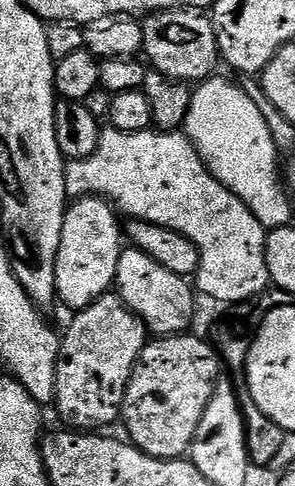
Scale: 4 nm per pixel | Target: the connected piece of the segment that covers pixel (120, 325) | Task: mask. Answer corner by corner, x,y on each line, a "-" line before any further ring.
110,292
102,296
99,300
95,300
95,304
91,304
86,310
78,310
72,315
73,323
66,328
65,334
61,338
61,355
57,358
57,393
55,395
55,407
57,406
57,414
66,422
66,427
72,428
78,432
101,432
109,426
113,421
121,418
121,408
125,405
125,390
129,387
129,381
133,375
133,370
137,366
137,361
141,355
147,341
147,331
144,324
137,319
129,309
125,307
125,302
116,293

